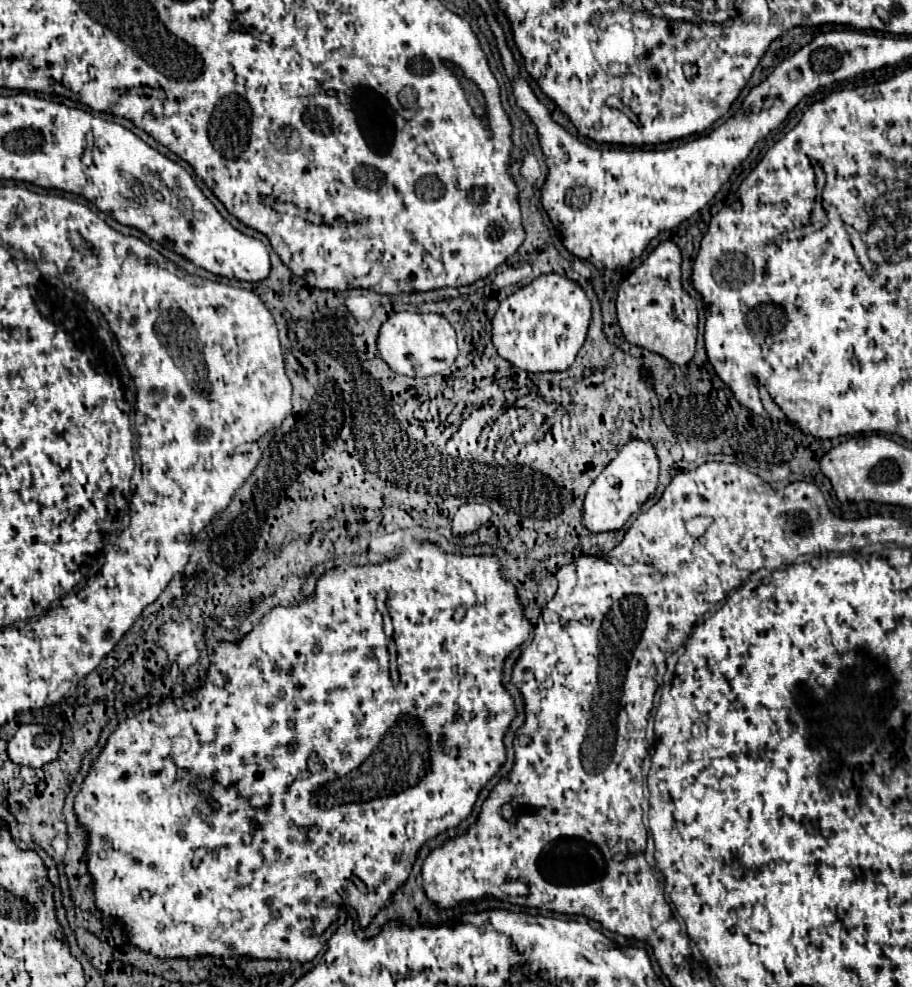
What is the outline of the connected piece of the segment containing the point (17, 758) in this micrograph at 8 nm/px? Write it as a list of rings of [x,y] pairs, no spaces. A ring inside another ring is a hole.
[[[26,724],[8,742],[8,756],[14,764],[40,768],[58,758],[60,732],[54,726]]]

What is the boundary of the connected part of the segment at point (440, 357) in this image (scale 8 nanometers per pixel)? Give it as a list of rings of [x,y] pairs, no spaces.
[[[398,312],[390,314],[380,328],[378,352],[384,362],[404,376],[432,376],[446,370],[458,356],[456,334],[448,320],[438,314],[414,314]]]

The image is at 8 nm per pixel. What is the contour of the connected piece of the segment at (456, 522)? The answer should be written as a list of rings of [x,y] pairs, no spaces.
[[[464,504],[458,508],[454,520],[452,520],[452,530],[454,534],[468,534],[478,530],[482,524],[486,524],[492,516],[492,510],[486,504]]]

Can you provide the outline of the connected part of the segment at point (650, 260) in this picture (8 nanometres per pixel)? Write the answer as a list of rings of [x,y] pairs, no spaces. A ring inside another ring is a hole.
[[[662,242],[656,250],[620,284],[618,324],[628,342],[664,356],[672,364],[688,364],[696,350],[698,308],[696,300],[682,288],[682,252],[674,242]]]

